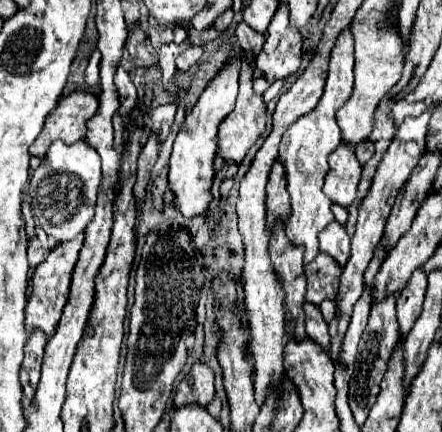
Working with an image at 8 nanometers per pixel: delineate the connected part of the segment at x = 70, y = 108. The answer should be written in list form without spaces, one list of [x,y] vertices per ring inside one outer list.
[[[77,91],[67,97],[61,97],[59,105],[47,115],[47,121],[43,125],[43,131],[31,145],[31,155],[43,157],[49,149],[49,145],[57,139],[71,145],[85,137],[87,133],[87,119],[95,115],[99,107],[97,95],[89,91]]]

